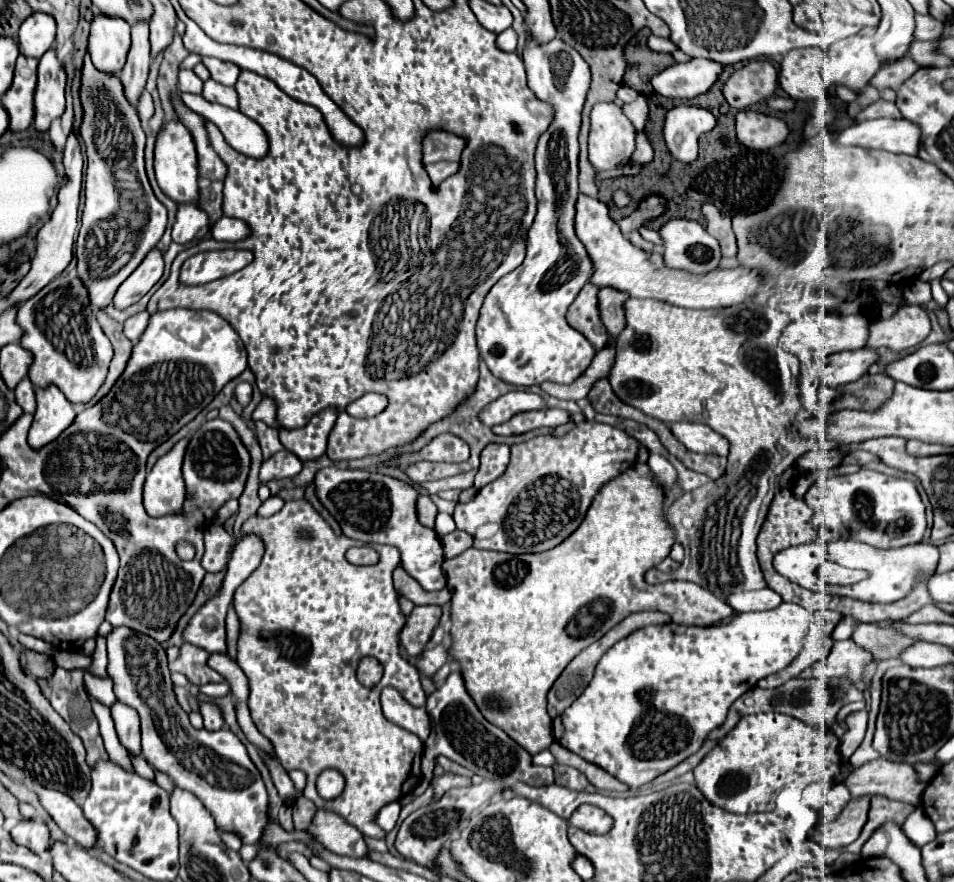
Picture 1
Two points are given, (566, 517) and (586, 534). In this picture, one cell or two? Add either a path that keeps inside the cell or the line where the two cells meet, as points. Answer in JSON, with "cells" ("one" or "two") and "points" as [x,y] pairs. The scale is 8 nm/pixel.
{"cells":"two","points":[[557,546],[568,538],[576,528],[581,526],[592,503]]}

